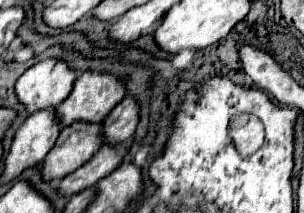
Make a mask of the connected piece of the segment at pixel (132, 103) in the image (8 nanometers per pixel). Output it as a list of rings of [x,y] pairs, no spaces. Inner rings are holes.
[[[127,95],[104,121],[106,143],[114,145],[128,141],[134,135],[138,121],[140,121],[140,103],[136,101],[134,95]]]

